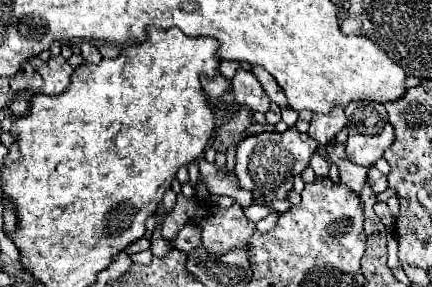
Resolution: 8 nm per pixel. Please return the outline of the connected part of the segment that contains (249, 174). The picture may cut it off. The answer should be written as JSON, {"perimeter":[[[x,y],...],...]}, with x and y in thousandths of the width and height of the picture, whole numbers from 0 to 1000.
{"perimeter":[[[664,449],[655,463],[581,470],[549,505],[544,610],[563,659],[586,666],[590,693],[609,686],[613,707],[660,693],[669,659],[678,659],[678,617],[692,610],[715,575],[715,554],[729,526],[734,491],[688,449]]]}

